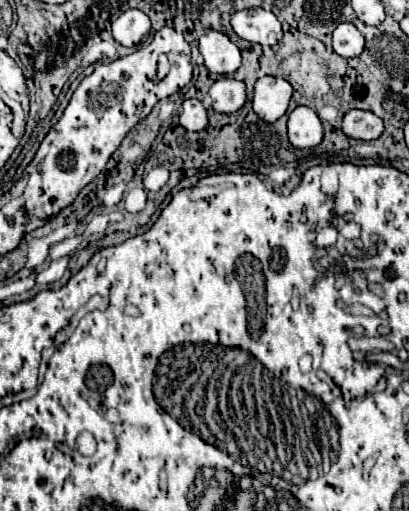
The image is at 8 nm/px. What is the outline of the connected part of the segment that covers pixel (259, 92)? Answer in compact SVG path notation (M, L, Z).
M272 75L260 77L254 87L254 111L262 121L274 123L286 113L290 97L292 87L286 79Z

